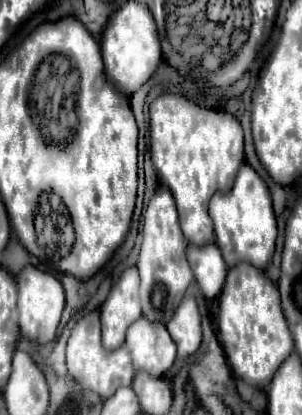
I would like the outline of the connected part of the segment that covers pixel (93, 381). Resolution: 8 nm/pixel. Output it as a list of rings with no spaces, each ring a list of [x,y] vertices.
[[[91,311],[89,315],[81,317],[71,331],[67,343],[67,371],[69,377],[73,377],[83,387],[83,391],[97,393],[101,399],[109,399],[119,387],[131,385],[135,375],[135,369],[131,367],[131,355],[125,345],[115,351],[107,351],[101,345],[101,327],[97,311]]]

